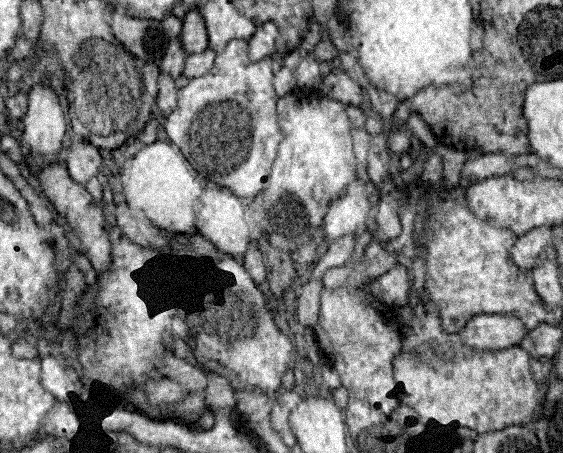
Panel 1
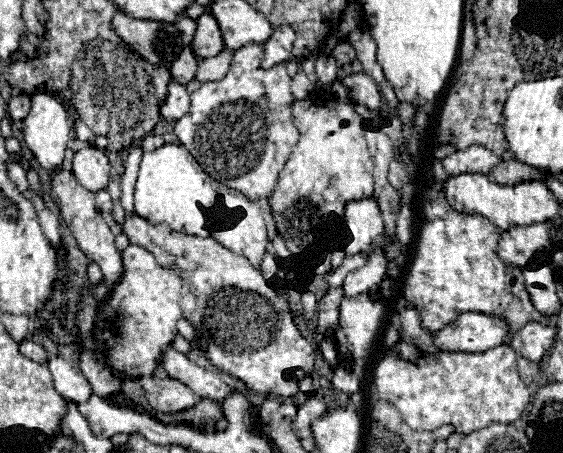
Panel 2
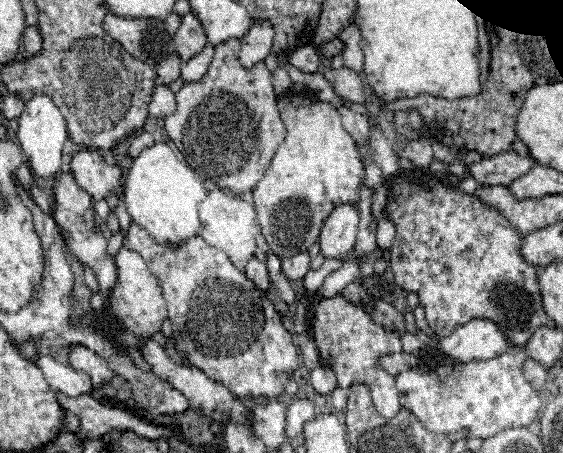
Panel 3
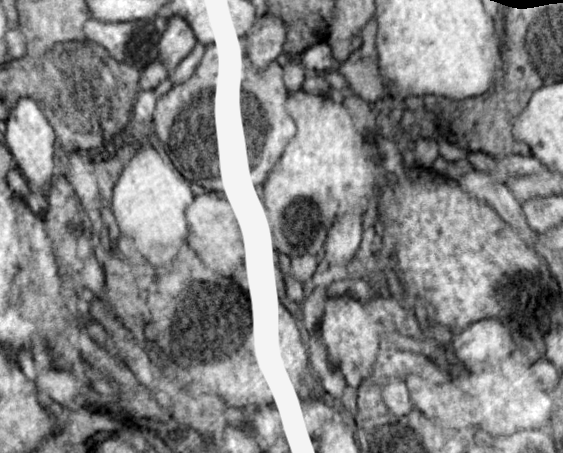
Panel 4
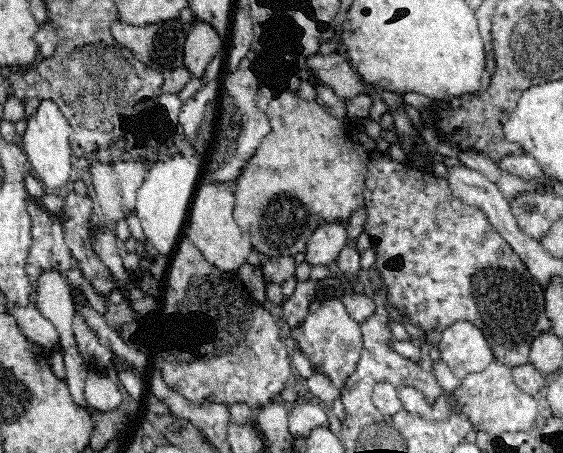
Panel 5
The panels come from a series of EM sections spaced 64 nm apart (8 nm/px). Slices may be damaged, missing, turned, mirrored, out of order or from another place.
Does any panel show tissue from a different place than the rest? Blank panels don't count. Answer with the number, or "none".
none

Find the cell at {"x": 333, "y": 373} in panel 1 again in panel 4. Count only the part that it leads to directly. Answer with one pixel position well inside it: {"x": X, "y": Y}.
{"x": 334, "y": 382}

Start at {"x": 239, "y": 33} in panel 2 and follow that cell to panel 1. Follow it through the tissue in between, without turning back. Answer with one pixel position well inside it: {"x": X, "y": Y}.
{"x": 224, "y": 25}

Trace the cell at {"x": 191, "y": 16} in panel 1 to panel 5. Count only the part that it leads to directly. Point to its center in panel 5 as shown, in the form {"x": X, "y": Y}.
{"x": 203, "y": 42}

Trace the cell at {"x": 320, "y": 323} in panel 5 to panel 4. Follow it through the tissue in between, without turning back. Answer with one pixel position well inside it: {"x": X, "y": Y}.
{"x": 351, "y": 336}

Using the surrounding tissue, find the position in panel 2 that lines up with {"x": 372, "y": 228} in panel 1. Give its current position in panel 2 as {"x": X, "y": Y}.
{"x": 392, "y": 232}

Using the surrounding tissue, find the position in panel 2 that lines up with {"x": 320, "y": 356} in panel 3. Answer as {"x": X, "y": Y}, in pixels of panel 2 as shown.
{"x": 340, "y": 360}

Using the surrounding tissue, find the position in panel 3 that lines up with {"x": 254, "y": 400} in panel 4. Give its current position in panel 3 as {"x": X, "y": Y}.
{"x": 265, "y": 398}

